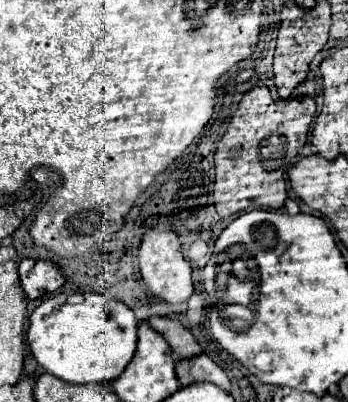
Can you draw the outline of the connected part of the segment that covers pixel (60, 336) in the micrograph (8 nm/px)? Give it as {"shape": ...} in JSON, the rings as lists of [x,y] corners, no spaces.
{"shape":[[[66,293],[52,295],[50,299],[42,301],[32,317],[30,317],[30,329],[26,333],[28,343],[32,347],[32,353],[36,361],[52,375],[66,383],[86,385],[86,383],[108,383],[114,381],[124,367],[130,363],[134,351],[136,351],[136,333],[138,333],[138,319],[130,307],[126,307],[122,301],[110,299],[102,293],[84,293],[84,301],[74,305],[68,303]]]}

